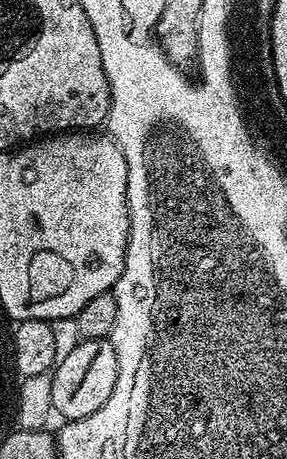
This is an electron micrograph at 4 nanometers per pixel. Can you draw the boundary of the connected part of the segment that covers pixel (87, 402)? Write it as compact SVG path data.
M111 339L81 340L78 346L74 346L74 350L70 350L70 354L66 354L66 358L58 361L51 373L51 378L52 412L55 415L64 416L65 421L70 421L81 420L94 414L94 410L101 408L106 402L106 398L110 398L110 394L114 394L114 382L118 382L118 358L114 354Z

